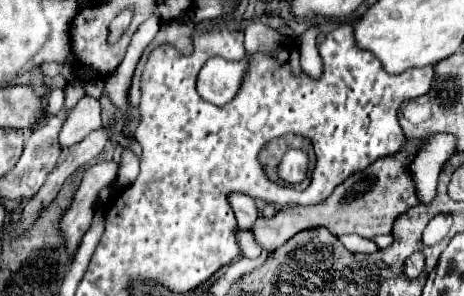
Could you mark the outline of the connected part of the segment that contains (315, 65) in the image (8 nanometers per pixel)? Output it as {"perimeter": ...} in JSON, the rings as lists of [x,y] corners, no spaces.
{"perimeter":[[[308,27],[306,33],[298,39],[298,49],[300,49],[300,67],[310,79],[320,79],[322,75],[322,59],[318,49],[314,49],[318,29]]]}

